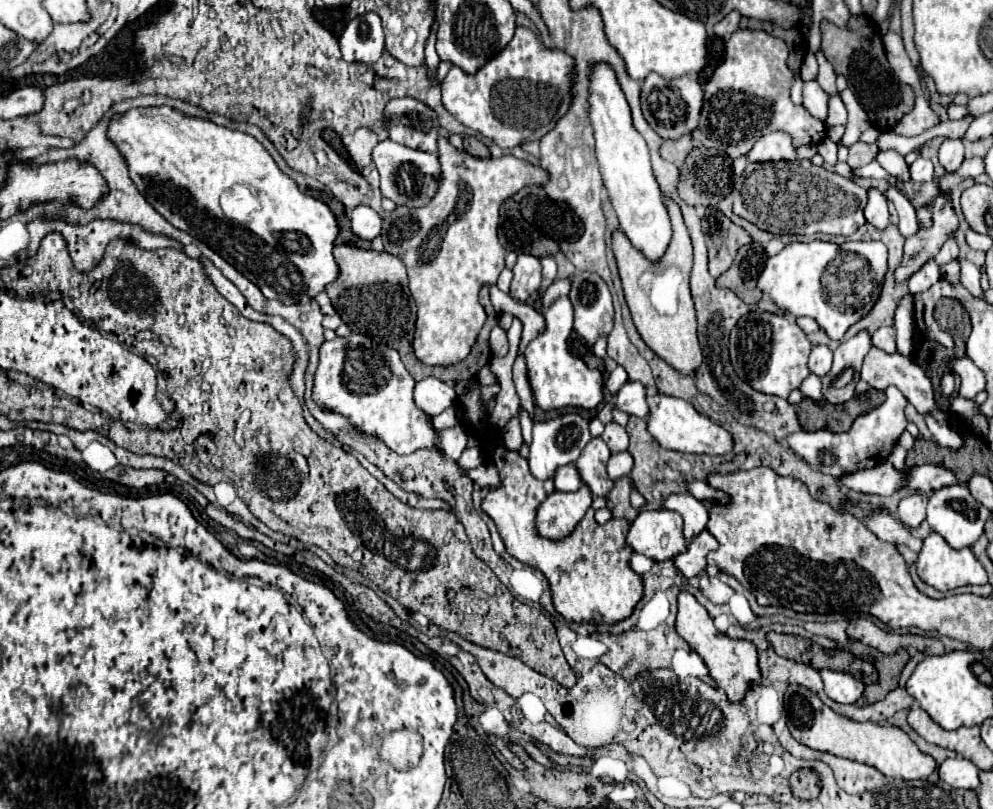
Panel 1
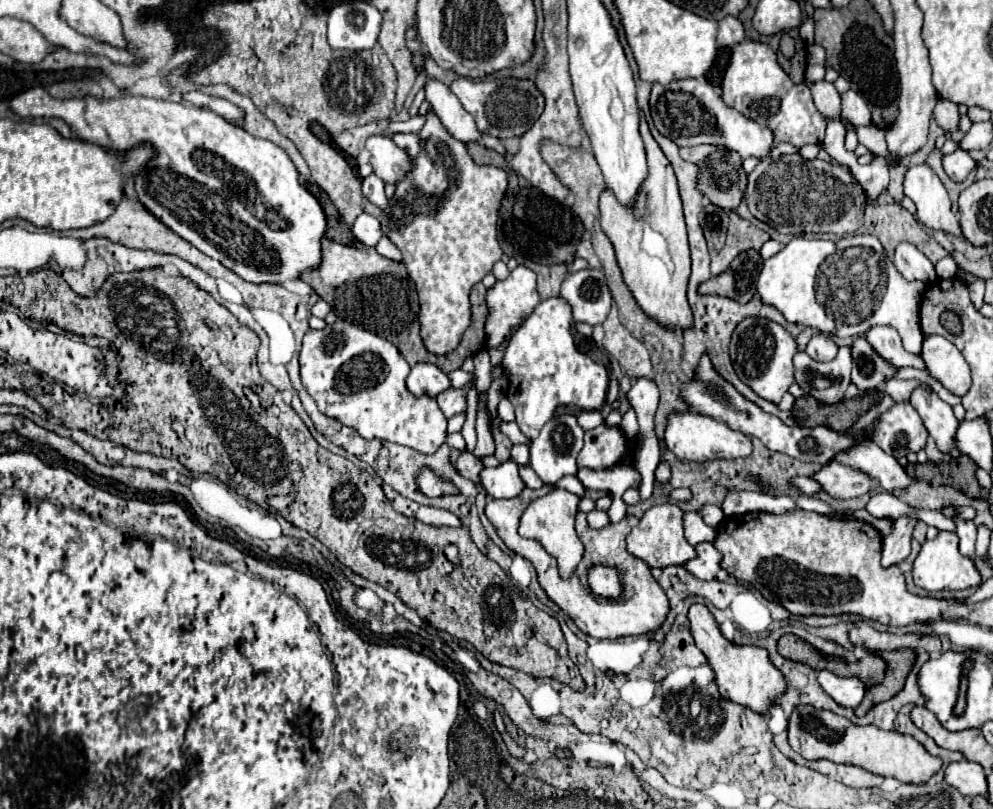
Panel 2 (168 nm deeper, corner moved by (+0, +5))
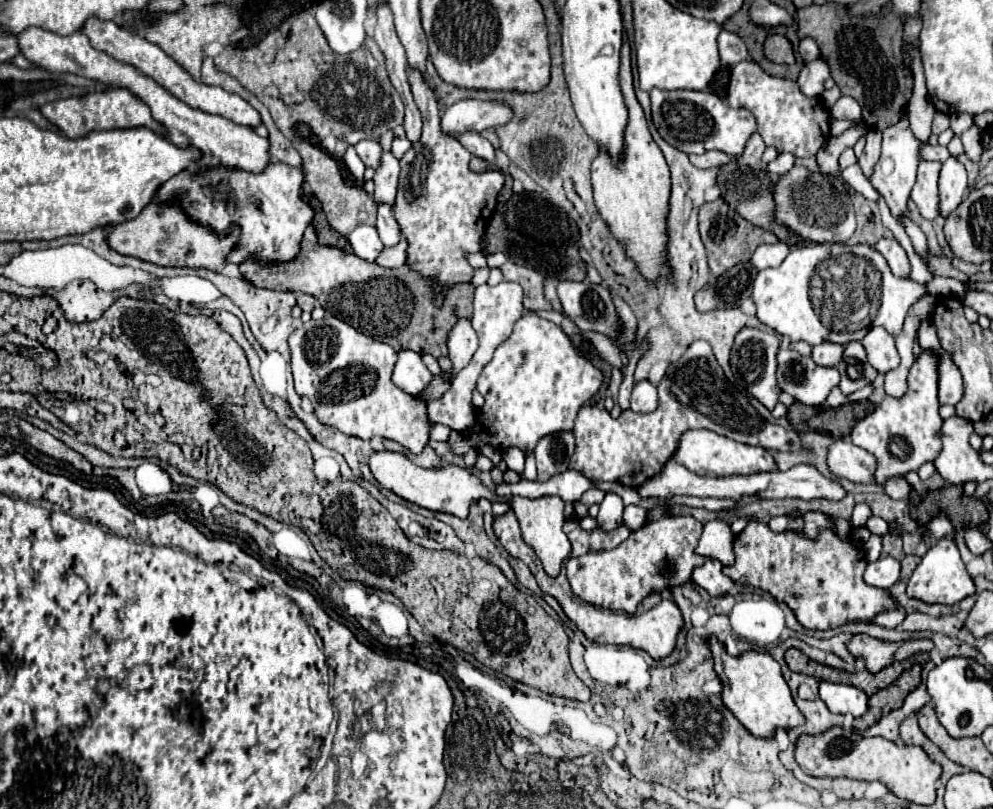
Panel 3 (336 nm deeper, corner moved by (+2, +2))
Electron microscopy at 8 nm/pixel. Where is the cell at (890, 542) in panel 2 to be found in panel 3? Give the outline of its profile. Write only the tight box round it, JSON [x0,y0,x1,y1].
[864,556,900,590]

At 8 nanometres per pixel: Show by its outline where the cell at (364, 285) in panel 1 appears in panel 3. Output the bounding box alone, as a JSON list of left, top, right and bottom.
[240,226,474,358]

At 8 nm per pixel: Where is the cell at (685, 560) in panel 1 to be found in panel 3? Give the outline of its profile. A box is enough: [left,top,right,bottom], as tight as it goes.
[692,558,734,596]

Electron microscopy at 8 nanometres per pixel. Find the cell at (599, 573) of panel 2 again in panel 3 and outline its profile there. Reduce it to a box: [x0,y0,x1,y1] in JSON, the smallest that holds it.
[566,516,704,614]

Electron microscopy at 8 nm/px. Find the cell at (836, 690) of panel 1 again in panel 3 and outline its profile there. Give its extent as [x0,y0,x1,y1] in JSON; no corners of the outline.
[820,680,868,718]

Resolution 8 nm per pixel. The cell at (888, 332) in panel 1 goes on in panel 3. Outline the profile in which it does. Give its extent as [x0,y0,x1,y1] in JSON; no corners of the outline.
[862,328,900,374]

